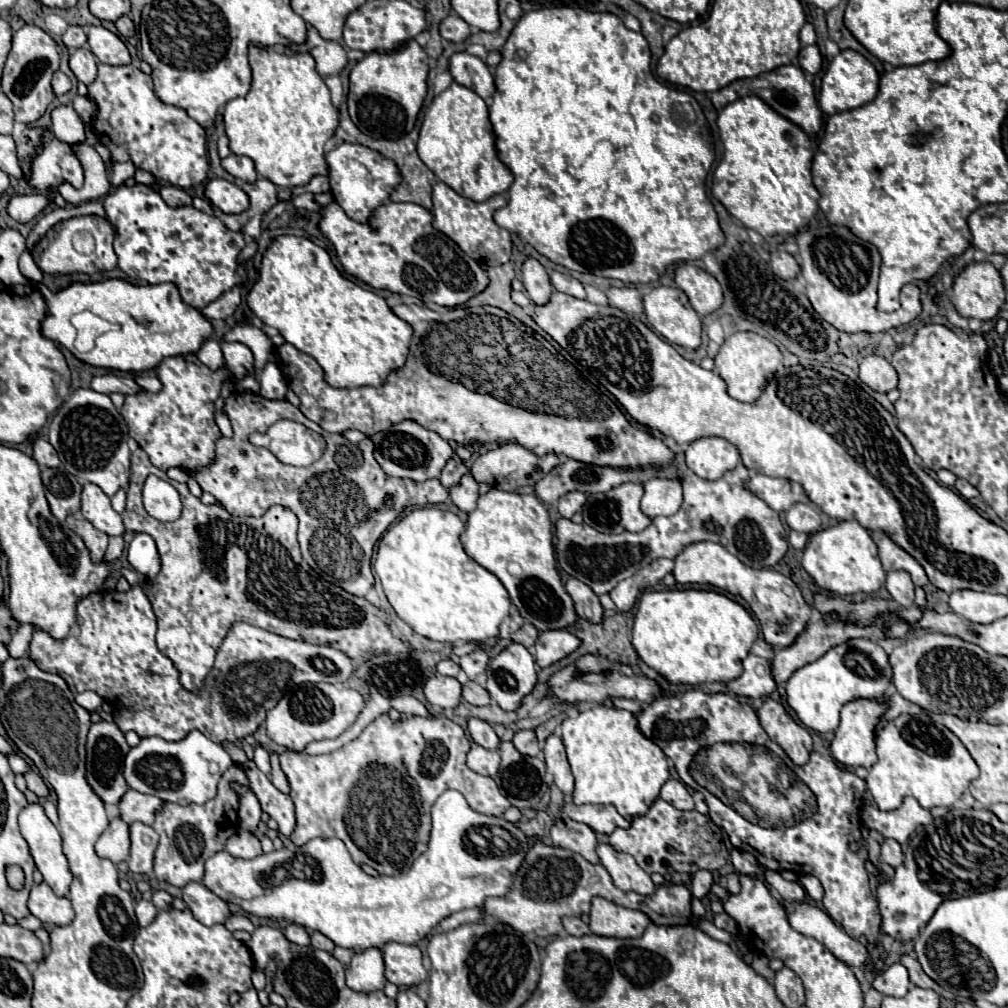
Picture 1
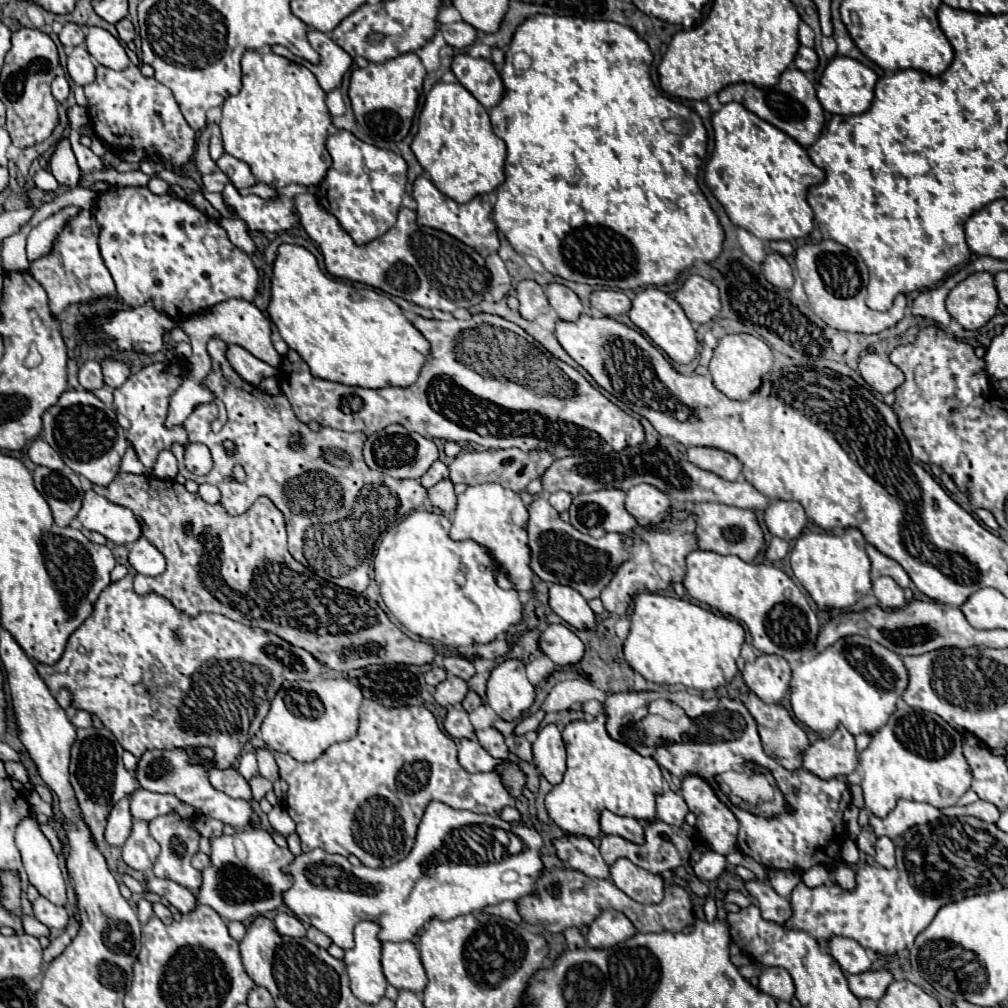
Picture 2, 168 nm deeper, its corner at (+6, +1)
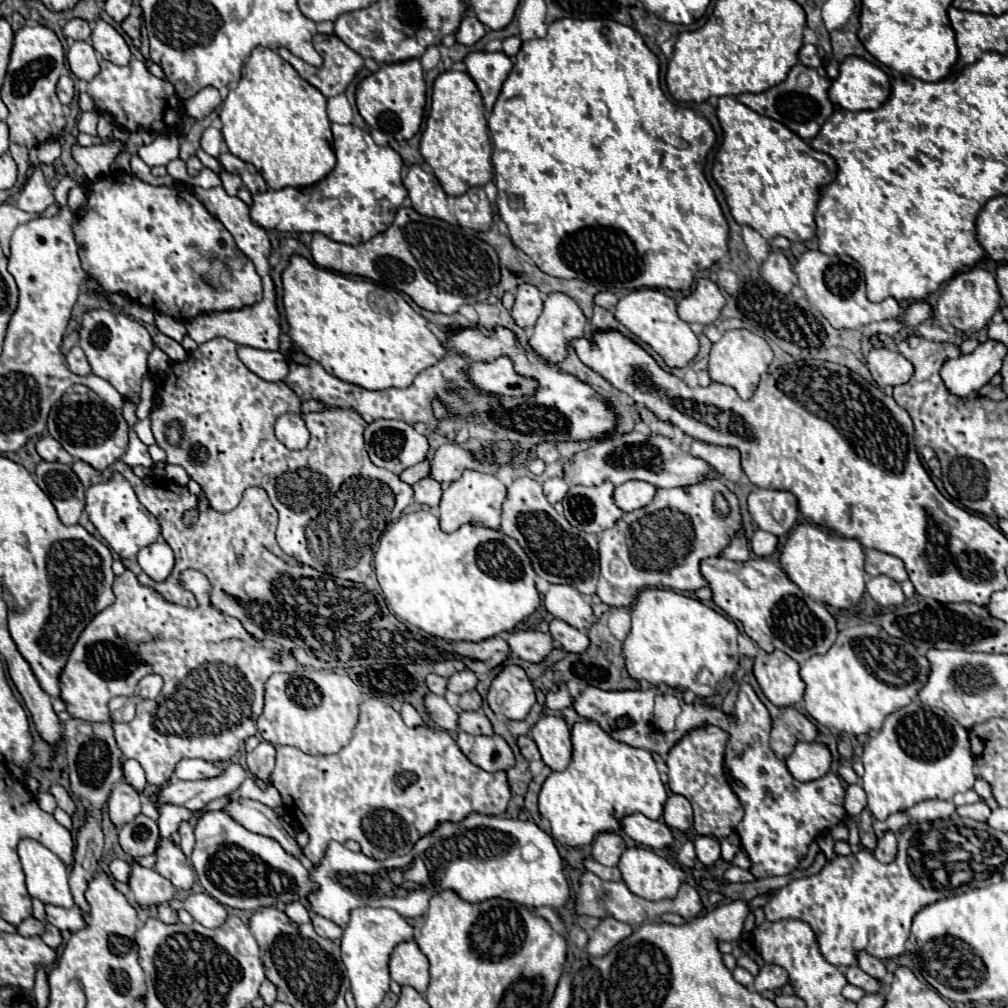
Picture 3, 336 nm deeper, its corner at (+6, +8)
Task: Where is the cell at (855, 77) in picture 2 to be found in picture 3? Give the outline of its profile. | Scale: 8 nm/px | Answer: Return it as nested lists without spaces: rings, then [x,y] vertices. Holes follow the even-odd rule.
[[[845,59],[839,67],[839,77],[831,83],[831,101],[847,111],[871,111],[879,109],[887,97],[891,95],[891,81],[889,77],[865,59]]]

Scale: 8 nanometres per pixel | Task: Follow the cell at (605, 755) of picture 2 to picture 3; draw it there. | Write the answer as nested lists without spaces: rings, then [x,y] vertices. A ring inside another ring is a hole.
[[[593,721],[575,723],[571,729],[571,741],[573,741],[571,765],[565,771],[553,771],[545,779],[539,793],[539,813],[551,823],[551,833],[561,845],[583,847],[587,845],[587,836],[594,837],[605,831],[615,831],[615,821],[633,813],[643,813],[649,819],[659,819],[663,815],[667,791],[659,777],[655,759],[651,757],[649,751],[635,749],[615,741]]]

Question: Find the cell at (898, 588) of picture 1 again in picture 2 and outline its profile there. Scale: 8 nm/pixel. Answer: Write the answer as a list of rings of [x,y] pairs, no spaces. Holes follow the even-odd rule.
[[[879,576],[873,580],[873,592],[877,600],[883,604],[883,608],[901,608],[905,606],[905,594],[903,588],[887,576]]]

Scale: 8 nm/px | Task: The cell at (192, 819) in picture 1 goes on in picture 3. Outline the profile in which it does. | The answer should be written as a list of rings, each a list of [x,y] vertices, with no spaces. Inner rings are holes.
[[[169,839],[159,841],[155,871],[159,875],[163,875],[165,879],[169,879],[175,889],[189,891],[193,887],[193,883],[195,883],[195,875],[193,875],[189,859]]]

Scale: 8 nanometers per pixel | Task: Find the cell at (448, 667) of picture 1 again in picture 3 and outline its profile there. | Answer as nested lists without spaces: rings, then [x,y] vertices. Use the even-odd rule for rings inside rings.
[[[431,673],[431,675],[427,675],[427,687],[429,687],[431,693],[443,697],[443,695],[447,693],[447,679],[443,679],[443,677]]]

